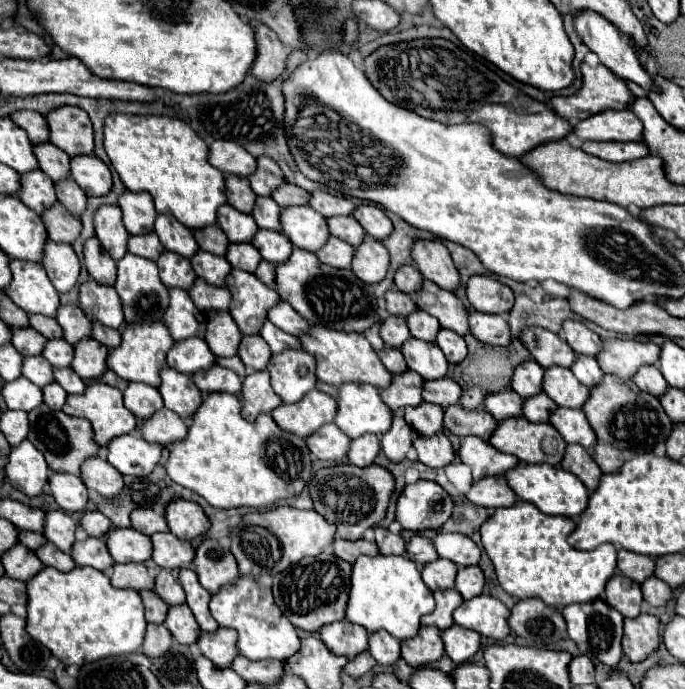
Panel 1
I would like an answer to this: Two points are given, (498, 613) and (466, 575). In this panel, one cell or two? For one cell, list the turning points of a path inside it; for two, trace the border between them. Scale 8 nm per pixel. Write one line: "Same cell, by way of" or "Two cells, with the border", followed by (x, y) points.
Two cells, with the border (465, 600), (473, 599), (474, 597), (481, 595), (484, 591)

